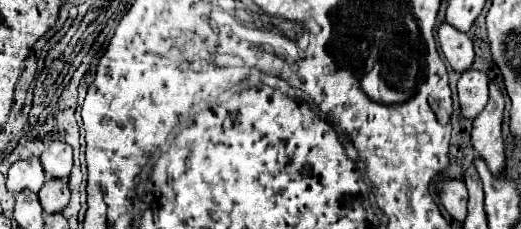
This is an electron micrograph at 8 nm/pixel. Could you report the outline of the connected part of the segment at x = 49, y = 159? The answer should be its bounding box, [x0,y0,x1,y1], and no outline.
[39,140,73,178]

